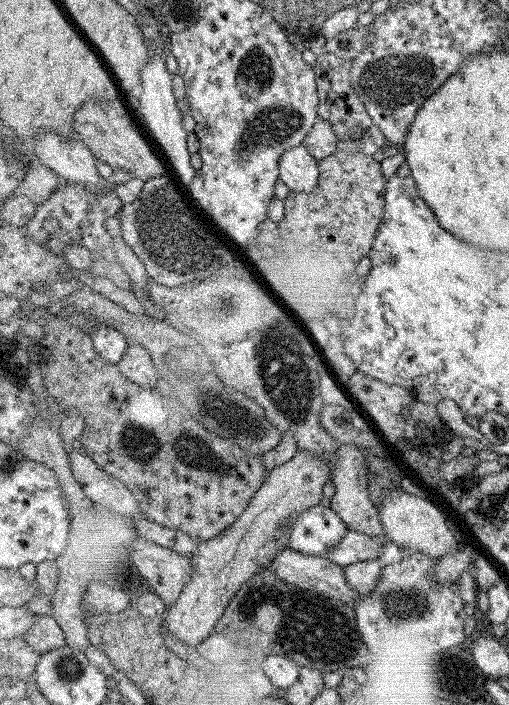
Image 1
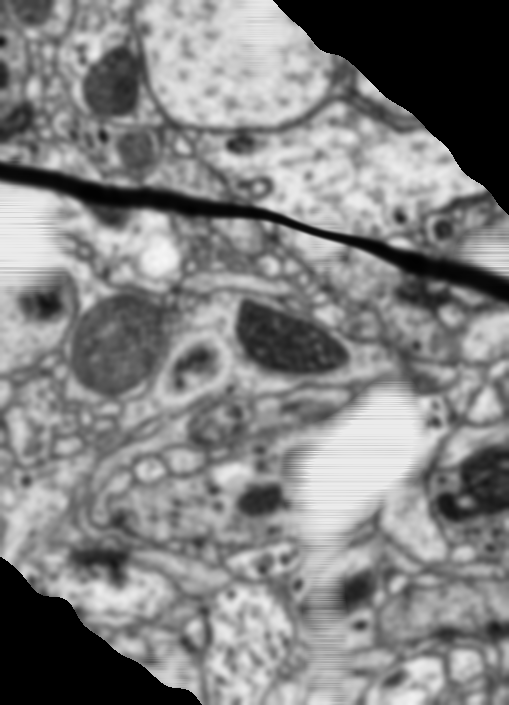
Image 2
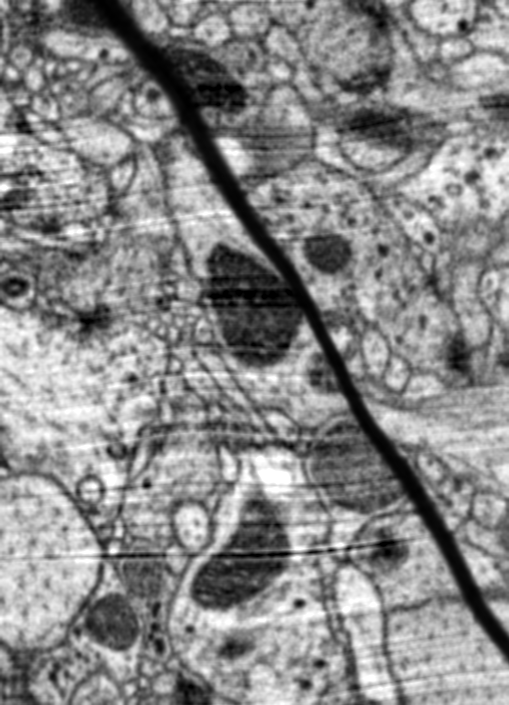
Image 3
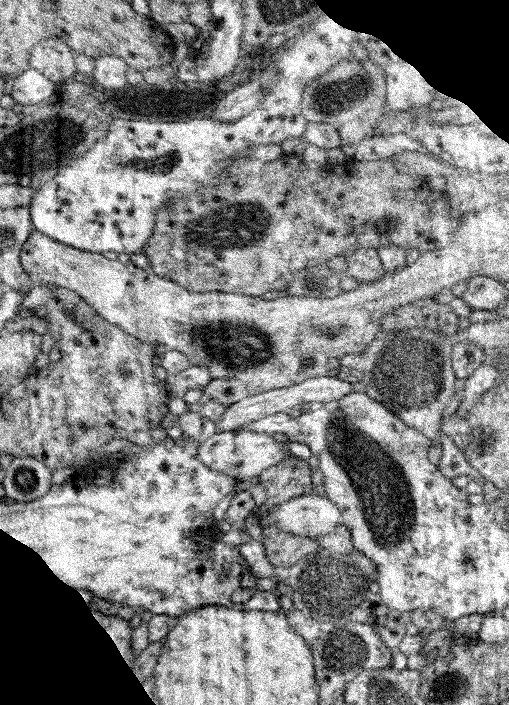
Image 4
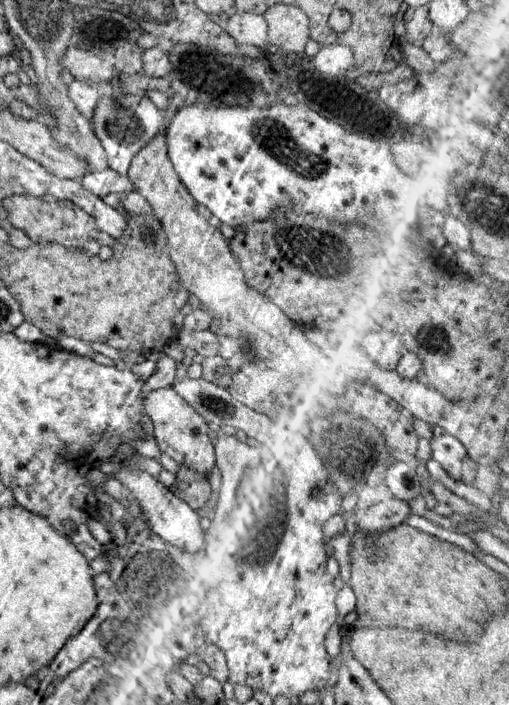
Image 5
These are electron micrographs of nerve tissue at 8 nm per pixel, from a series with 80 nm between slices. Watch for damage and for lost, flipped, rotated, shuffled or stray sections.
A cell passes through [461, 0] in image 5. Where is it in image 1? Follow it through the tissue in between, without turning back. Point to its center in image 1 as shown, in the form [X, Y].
[66, 680]

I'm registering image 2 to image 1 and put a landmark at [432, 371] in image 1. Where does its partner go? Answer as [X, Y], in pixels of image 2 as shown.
[364, 227]

